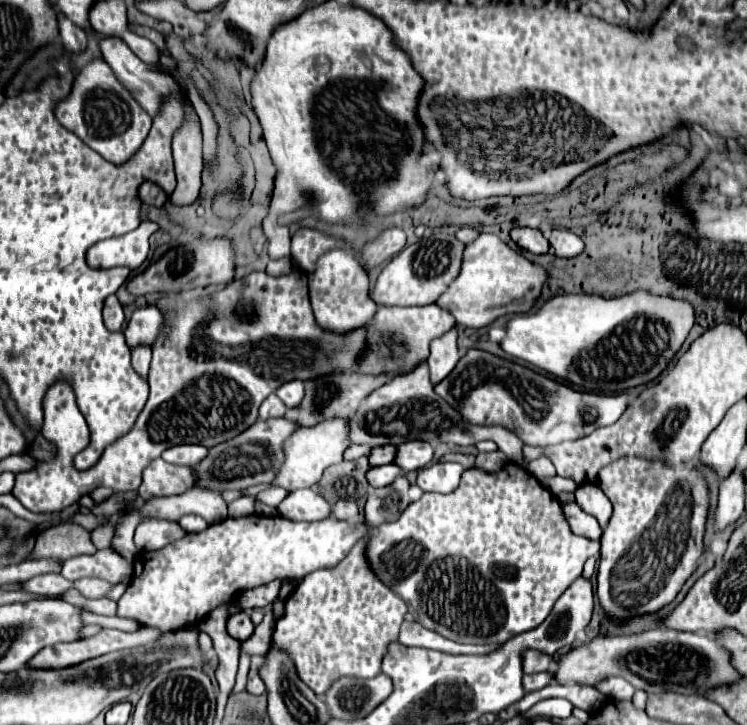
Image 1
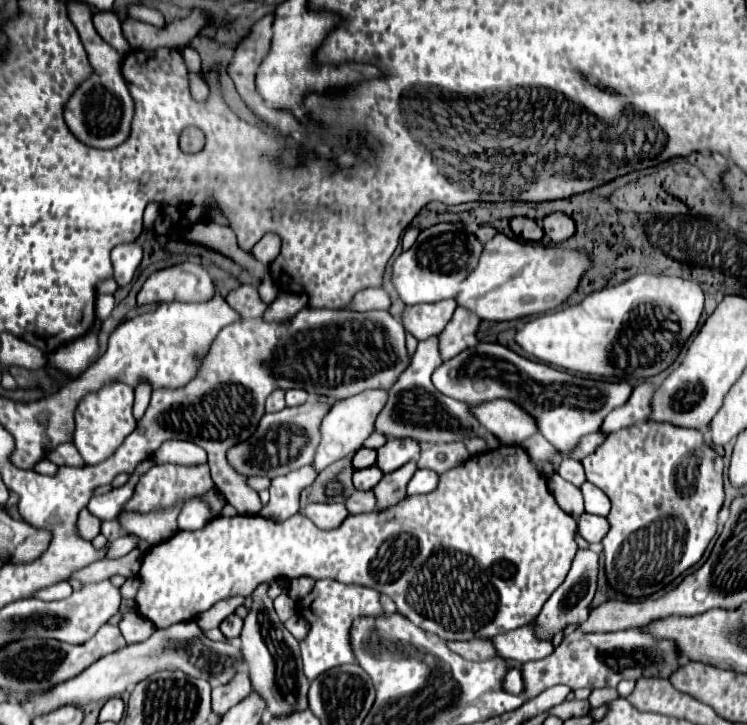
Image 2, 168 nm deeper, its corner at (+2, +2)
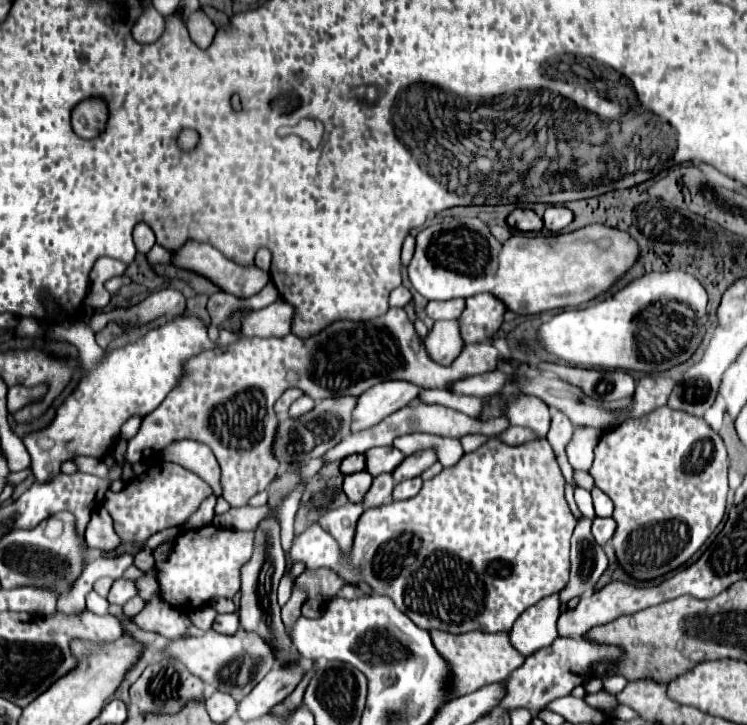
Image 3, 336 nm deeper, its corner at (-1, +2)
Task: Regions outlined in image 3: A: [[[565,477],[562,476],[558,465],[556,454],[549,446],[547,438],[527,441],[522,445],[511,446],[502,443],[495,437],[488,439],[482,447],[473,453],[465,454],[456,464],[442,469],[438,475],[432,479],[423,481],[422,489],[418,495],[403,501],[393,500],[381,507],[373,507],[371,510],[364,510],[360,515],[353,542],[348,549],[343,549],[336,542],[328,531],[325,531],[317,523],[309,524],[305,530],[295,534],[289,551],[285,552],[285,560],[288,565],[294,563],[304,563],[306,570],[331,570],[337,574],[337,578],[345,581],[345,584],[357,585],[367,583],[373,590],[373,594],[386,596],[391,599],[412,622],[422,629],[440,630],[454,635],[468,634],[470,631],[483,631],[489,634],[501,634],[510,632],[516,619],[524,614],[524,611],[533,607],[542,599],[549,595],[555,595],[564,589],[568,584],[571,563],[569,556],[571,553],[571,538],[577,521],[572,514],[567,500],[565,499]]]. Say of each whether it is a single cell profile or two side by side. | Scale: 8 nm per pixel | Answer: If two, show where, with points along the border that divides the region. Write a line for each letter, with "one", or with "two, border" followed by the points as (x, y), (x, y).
A: one

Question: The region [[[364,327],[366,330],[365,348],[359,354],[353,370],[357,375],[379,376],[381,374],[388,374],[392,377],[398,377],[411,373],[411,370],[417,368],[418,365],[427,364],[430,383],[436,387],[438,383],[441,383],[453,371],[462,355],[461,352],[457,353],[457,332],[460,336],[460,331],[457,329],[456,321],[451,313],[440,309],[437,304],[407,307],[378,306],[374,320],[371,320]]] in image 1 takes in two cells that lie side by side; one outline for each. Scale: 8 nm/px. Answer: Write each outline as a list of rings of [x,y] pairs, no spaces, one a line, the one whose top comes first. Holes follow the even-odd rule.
[[[437,304],[407,307],[378,306],[374,320],[364,327],[366,330],[365,348],[359,354],[353,372],[363,376],[388,374],[392,377],[404,376],[406,373],[411,373],[411,370],[417,368],[418,365],[426,364],[431,343],[448,333],[451,328],[457,328],[453,315],[447,310],[440,309]]]
[[[451,328],[448,333],[445,333],[442,337],[434,340],[430,345],[430,354],[426,361],[429,369],[430,383],[432,386],[436,387],[438,383],[441,383],[443,379],[447,378],[447,375],[453,371],[455,365],[462,355],[461,352],[457,353],[457,332],[460,336],[460,331],[457,328]]]

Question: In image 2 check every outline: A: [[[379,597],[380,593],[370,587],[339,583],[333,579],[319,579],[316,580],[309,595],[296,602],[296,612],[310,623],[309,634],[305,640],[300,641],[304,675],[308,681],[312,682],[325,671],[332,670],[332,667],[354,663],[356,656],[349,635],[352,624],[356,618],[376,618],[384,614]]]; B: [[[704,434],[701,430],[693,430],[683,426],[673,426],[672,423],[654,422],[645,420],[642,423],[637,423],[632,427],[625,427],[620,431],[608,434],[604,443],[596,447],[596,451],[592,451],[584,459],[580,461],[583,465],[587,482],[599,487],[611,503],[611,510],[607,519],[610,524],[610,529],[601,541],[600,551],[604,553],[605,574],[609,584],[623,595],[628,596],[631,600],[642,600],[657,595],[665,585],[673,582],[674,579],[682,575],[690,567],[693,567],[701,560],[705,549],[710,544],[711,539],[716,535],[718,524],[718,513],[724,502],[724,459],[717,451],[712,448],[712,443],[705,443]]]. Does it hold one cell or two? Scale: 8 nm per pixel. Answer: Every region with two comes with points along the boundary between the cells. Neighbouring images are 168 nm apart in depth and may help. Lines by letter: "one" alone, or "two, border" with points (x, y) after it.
A: one
B: one

